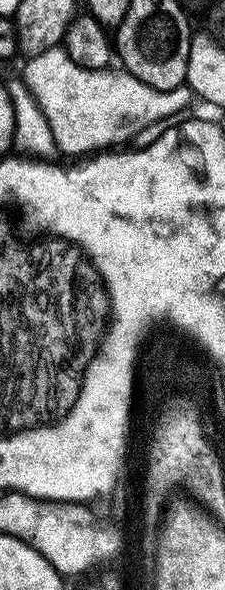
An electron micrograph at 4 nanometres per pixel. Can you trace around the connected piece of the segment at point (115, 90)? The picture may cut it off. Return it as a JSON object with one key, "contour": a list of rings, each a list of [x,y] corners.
{"contour":[[[59,47],[57,49],[46,49],[42,53],[35,53],[29,58],[31,61],[27,63],[26,70],[21,70],[20,76],[26,81],[26,85],[31,91],[35,99],[35,103],[39,105],[40,111],[43,112],[44,118],[48,119],[48,123],[51,125],[52,135],[55,137],[55,143],[57,145],[57,152],[63,153],[86,153],[82,155],[90,155],[95,151],[106,151],[111,147],[122,147],[125,141],[133,139],[137,133],[142,133],[145,129],[150,129],[153,125],[158,125],[161,121],[166,121],[169,117],[177,115],[181,109],[186,109],[190,105],[190,98],[192,98],[192,92],[188,84],[182,85],[179,89],[169,89],[168,91],[160,91],[159,89],[153,89],[144,84],[140,79],[136,79],[125,71],[119,71],[117,68],[111,67],[108,69],[85,69],[80,67],[67,55],[65,48]]]}

